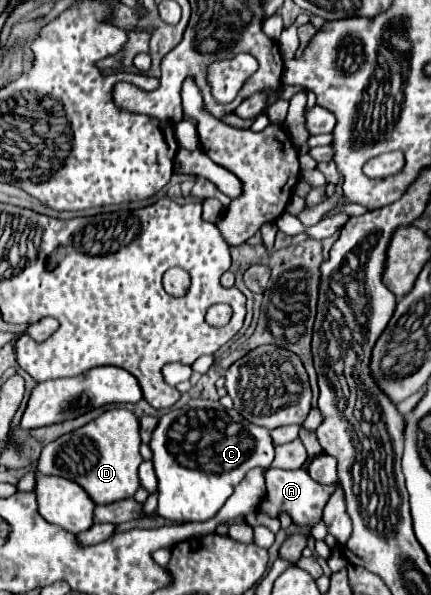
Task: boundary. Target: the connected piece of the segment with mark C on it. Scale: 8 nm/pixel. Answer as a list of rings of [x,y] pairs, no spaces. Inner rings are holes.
[[[190,400],[182,408],[174,408],[158,420],[150,440],[152,462],[158,476],[158,514],[176,522],[204,522],[218,514],[234,488],[242,482],[248,470],[268,468],[274,460],[272,436],[266,428],[258,428],[244,420],[236,410],[226,410],[214,400]]]

